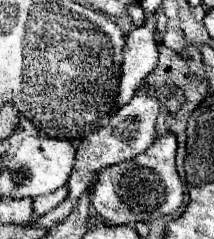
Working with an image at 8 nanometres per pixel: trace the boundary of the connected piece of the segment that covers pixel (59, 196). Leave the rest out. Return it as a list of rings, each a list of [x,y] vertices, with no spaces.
[[[62,186],[62,188],[58,188],[56,192],[52,192],[48,196],[36,196],[34,198],[34,212],[38,216],[42,216],[42,214],[54,210],[58,204],[62,204],[66,198],[68,198],[68,186]]]

